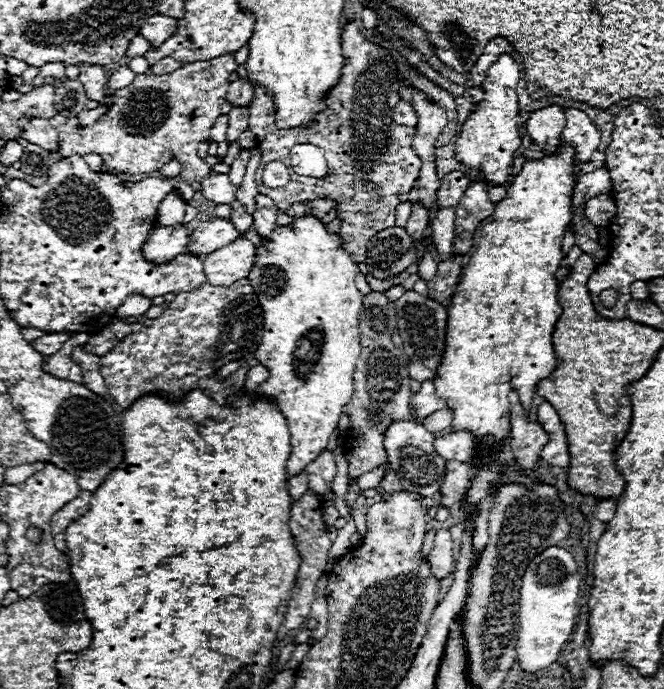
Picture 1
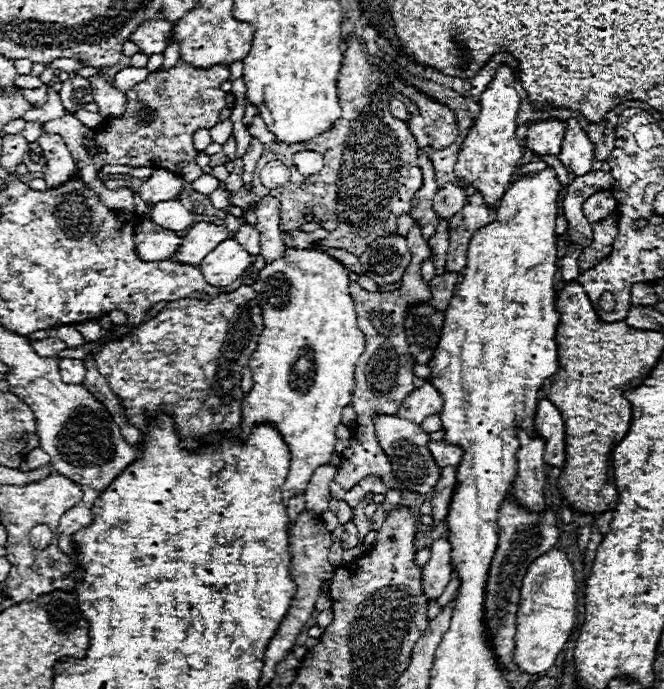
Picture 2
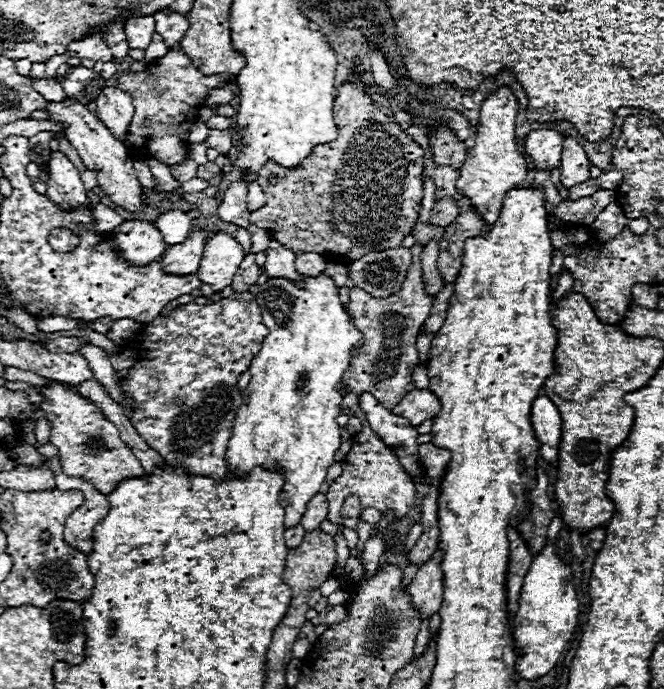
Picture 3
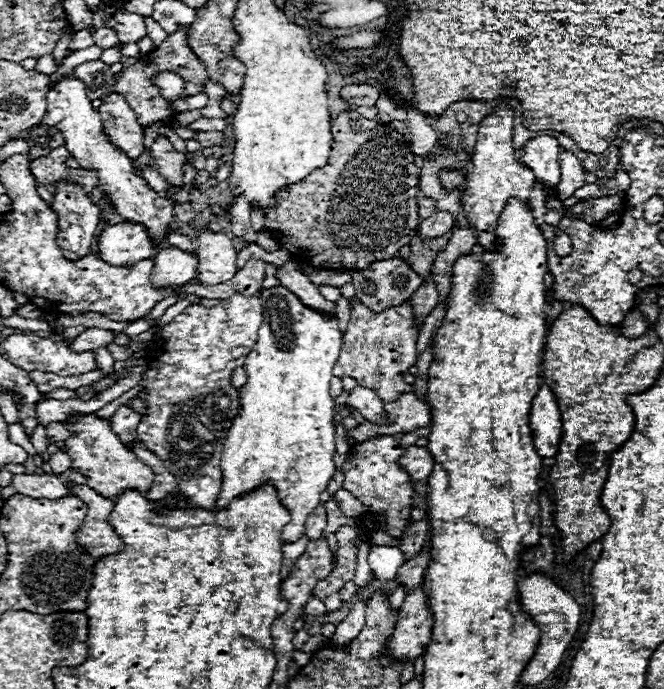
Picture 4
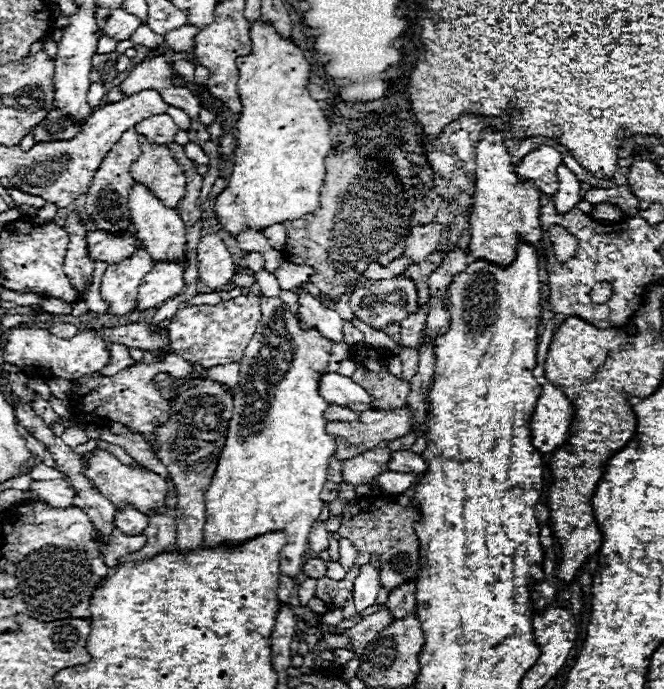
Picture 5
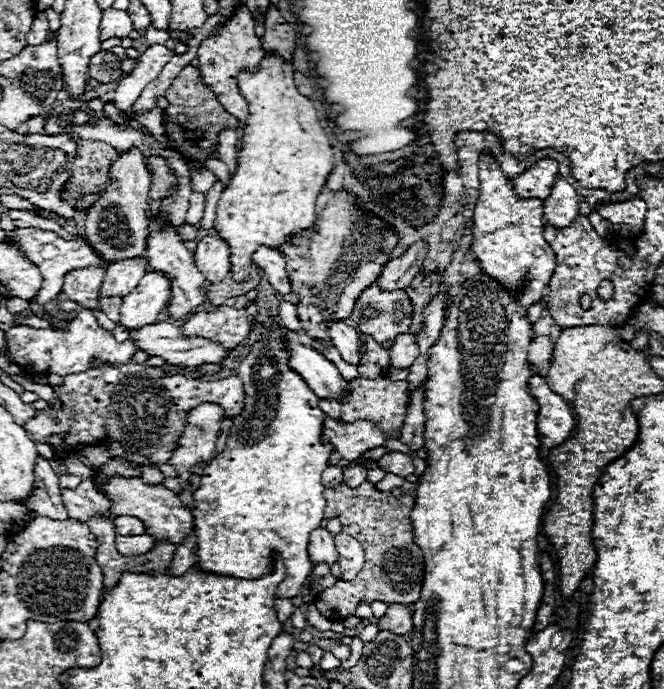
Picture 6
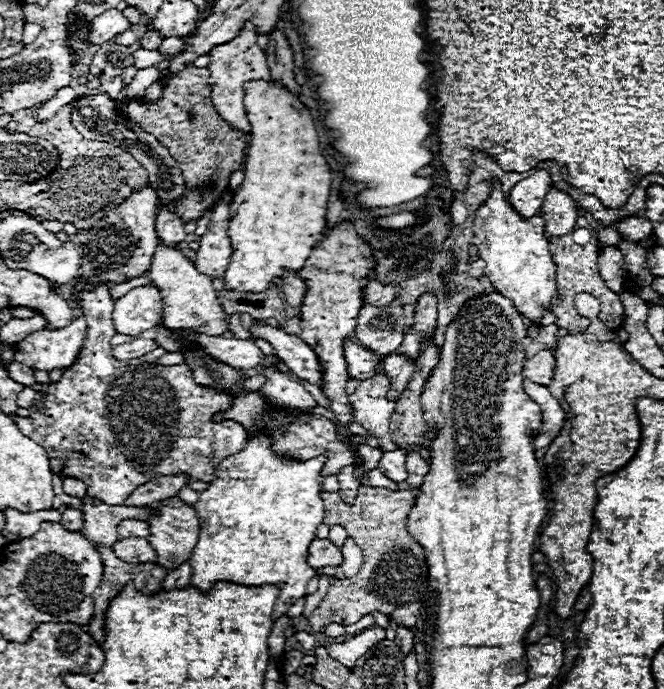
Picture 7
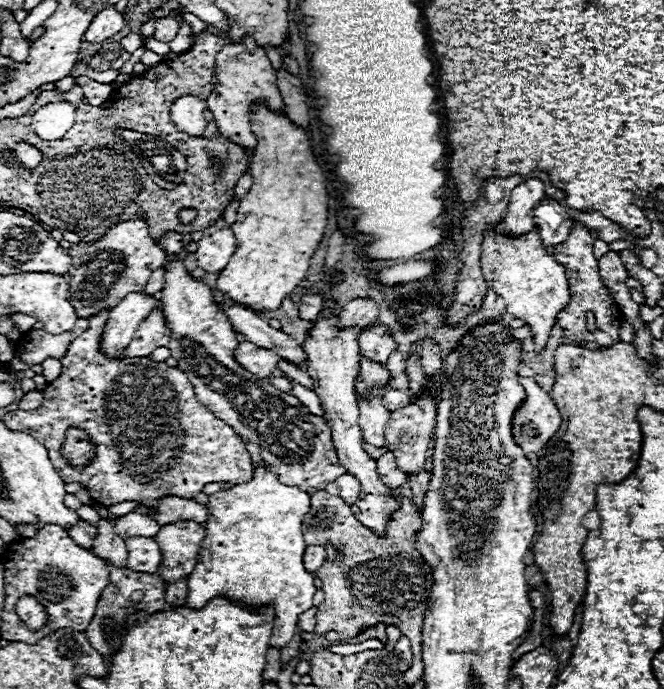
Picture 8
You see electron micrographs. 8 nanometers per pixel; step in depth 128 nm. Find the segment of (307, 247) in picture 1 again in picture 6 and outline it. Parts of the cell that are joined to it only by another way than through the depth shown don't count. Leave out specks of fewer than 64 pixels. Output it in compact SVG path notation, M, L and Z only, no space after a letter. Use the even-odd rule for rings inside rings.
M276 316L264 320L264 328L248 346L248 354L240 360L236 376L244 382L244 412L238 414L228 430L226 448L204 468L200 488L194 492L196 510L194 526L198 536L198 564L204 572L216 572L234 578L260 578L272 570L272 552L278 550L286 564L284 582L278 586L278 596L294 598L304 580L312 572L308 556L310 530L324 520L322 472L334 446L322 442L324 412L318 408L318 396L308 388L304 378L296 374L288 362L288 342L282 328L276 326Z

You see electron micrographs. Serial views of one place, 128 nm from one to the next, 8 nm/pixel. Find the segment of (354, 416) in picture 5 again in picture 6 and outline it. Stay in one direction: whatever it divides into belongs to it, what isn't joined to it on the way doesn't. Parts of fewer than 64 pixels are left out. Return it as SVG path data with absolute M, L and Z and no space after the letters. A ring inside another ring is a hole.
M320 400L320 406L322 406L322 412L328 416L328 418L334 418L334 420L340 420L341 417L341 401L339 400Z

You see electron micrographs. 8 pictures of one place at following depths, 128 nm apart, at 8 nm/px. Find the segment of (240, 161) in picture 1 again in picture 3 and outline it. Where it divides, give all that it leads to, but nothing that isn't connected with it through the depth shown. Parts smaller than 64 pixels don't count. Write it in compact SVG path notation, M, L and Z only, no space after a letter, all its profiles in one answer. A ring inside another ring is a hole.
M244 180L232 182L228 186L228 190L224 192L224 200L220 202L218 216L224 222L232 222L240 228L250 226L250 220L248 220L250 212L248 212L248 206L246 206L246 182Z

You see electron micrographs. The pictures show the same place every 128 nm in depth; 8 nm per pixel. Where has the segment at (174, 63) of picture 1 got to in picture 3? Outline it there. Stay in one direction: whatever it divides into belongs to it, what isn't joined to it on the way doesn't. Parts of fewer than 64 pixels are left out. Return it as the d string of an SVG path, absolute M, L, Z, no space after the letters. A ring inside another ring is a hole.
M156 12L156 32L162 36L166 46L172 50L174 46L180 44L184 30L188 28L188 18L184 14L174 14L174 12Z

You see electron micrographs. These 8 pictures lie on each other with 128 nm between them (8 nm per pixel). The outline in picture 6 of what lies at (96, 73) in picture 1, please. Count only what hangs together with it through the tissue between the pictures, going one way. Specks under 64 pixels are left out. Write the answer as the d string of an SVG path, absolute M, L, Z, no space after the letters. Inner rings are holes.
M134 146L126 152L120 152L118 160L112 162L108 176L110 184L96 196L92 208L86 212L86 240L106 262L144 256L150 224L146 216L146 212L150 210L150 176L144 168L142 152Z

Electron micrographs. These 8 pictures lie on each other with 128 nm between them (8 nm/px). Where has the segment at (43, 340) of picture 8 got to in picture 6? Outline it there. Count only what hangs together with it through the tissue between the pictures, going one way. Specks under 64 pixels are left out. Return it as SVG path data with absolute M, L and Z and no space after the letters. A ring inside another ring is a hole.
M82 308L64 332L54 332L48 328L12 326L10 330L6 330L6 350L10 358L30 374L36 372L36 374L70 376L70 374L80 374L82 370L88 370L94 360L110 362L110 364L128 362L130 356L138 350L138 346L134 346L134 342L130 340L116 342L108 330L98 326L94 314Z

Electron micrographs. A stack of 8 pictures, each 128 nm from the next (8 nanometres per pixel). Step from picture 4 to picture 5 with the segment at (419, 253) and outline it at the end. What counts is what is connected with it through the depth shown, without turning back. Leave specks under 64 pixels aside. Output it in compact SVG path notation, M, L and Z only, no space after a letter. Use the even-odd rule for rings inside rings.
M434 252L434 254L430 254L430 258L426 258L426 262L418 264L418 266L408 266L406 272L404 272L404 274L406 274L410 280L414 280L414 284L416 284L418 304L420 304L420 306L428 302L428 294L430 294L430 290L428 290L428 278L430 278L432 270L434 270L440 262L442 262L442 254Z

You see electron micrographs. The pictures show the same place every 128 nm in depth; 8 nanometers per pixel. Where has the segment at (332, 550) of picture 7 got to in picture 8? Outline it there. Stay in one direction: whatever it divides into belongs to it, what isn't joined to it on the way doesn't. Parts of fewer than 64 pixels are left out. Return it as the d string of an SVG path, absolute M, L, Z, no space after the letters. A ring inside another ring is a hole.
M308 546L306 554L304 554L304 562L306 562L306 570L316 572L326 562L326 548L324 546Z

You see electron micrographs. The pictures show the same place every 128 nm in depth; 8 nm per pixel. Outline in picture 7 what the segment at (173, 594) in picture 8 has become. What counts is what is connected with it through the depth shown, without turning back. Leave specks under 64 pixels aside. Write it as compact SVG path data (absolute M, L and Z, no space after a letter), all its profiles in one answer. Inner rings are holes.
M184 562L182 566L178 566L176 570L168 572L168 576L162 582L164 590L172 590L172 588L184 588L186 584L190 584L190 576L192 576L192 566L190 562Z

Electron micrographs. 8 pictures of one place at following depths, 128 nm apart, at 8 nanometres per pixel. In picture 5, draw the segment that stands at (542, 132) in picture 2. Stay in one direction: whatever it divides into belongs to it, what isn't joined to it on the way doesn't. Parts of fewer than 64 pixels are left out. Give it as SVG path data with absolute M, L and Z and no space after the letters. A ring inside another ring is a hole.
M538 146L528 152L522 162L516 166L520 178L532 180L542 194L556 194L558 174L556 168L562 164L562 154L552 146Z

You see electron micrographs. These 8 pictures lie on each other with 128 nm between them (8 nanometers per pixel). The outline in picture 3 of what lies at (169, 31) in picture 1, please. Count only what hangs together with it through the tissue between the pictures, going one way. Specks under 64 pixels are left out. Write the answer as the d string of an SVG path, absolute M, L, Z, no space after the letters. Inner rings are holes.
M144 16L144 18L130 18L130 22L126 22L126 40L130 44L130 48L140 48L146 50L152 42L152 36L156 32L154 28L154 18L152 16Z

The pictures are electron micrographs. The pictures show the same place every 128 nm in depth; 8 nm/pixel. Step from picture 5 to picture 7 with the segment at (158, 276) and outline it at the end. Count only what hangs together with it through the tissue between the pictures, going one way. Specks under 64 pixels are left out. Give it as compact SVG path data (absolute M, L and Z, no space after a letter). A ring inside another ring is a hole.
M150 286L132 288L114 304L112 322L118 334L136 336L162 322L162 294Z

